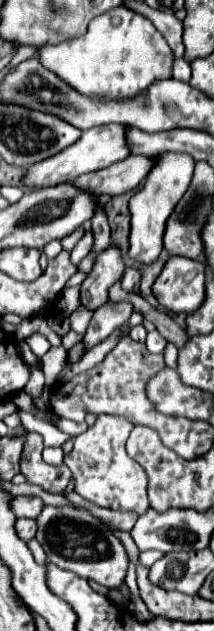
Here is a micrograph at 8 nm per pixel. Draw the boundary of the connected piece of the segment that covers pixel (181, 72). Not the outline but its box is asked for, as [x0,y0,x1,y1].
[173,59,191,81]

